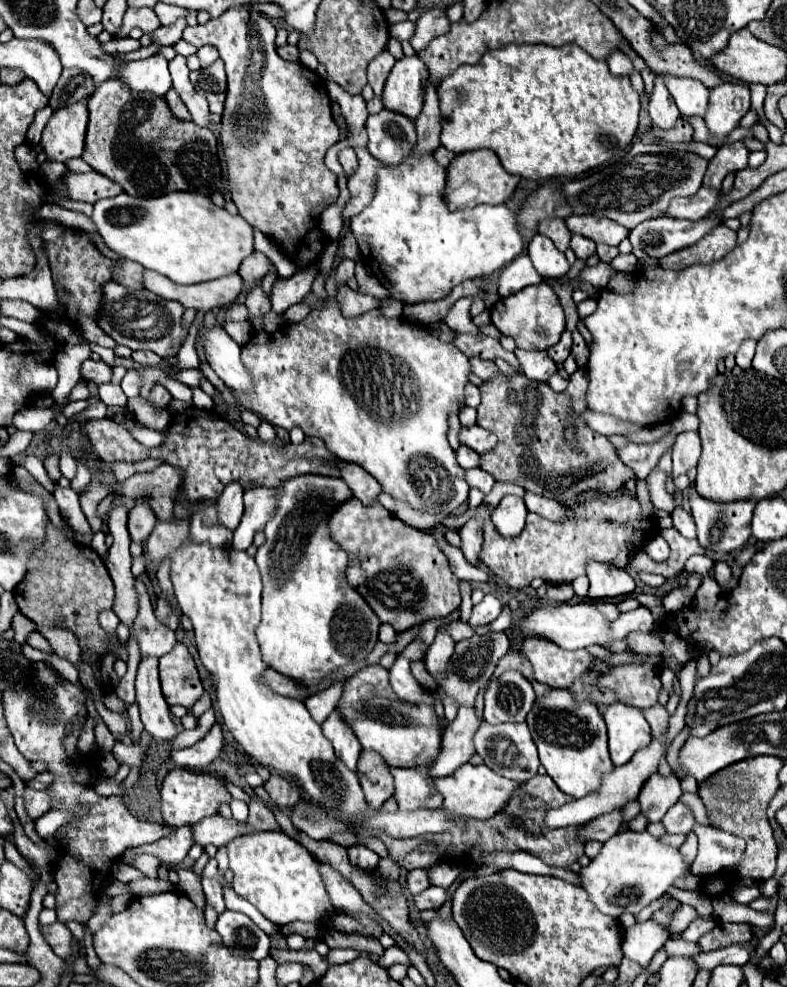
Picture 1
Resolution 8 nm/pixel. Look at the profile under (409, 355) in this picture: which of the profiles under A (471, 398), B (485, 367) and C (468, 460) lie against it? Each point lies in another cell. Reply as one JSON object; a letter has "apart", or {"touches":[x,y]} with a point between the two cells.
{"A":{"touches":[463,393]},"B":{"touches":[469,364]},"C":{"touches":[458,462]}}

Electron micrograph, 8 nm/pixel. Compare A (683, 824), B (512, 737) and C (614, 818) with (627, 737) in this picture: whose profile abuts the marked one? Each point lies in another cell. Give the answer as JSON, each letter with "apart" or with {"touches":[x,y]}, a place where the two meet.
{"A":"apart","B":"apart","C":"apart"}

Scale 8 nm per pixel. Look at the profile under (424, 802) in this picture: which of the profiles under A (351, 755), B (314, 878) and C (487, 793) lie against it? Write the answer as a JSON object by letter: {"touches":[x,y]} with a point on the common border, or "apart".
{"A":"apart","B":"apart","C":{"touches":[437,792]}}

